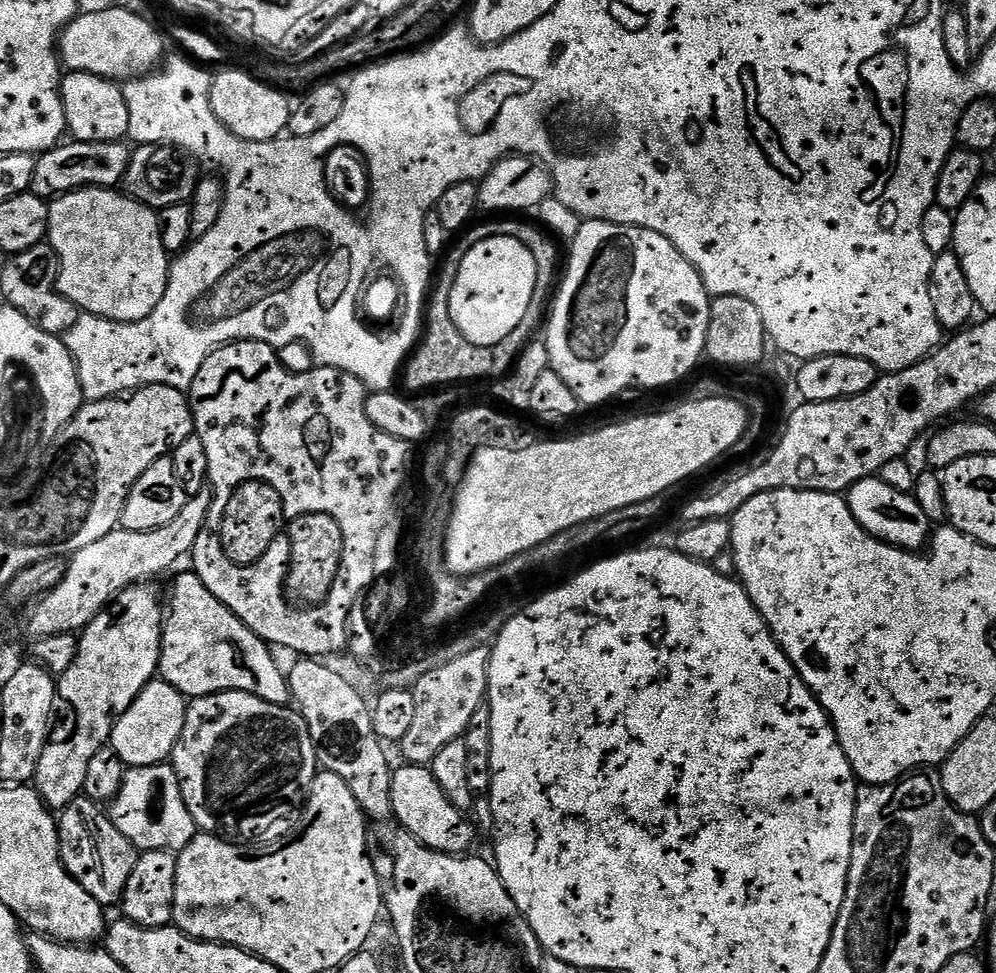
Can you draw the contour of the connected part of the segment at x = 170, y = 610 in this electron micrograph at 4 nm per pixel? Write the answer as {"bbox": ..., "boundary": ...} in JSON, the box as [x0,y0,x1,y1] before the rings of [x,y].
{"bbox":[158,570,290,705],"boundary":[[[185,570],[172,584],[172,601],[167,601],[166,615],[160,638],[160,666],[158,676],[161,681],[174,687],[185,698],[213,696],[215,692],[245,692],[254,694],[271,704],[287,705],[290,700],[288,677],[285,669],[276,665],[272,657],[273,649],[265,644],[245,626],[231,610],[198,579],[196,573]]]}

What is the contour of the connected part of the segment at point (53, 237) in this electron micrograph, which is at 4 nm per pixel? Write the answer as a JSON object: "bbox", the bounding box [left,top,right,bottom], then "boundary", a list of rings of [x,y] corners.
{"bbox":[46,188,170,324],"boundary":[[[79,188],[76,192],[56,197],[48,206],[46,240],[58,254],[60,277],[56,283],[57,289],[81,313],[129,324],[146,318],[154,306],[162,302],[162,294],[168,285],[170,253],[162,246],[159,215],[123,191]]]}

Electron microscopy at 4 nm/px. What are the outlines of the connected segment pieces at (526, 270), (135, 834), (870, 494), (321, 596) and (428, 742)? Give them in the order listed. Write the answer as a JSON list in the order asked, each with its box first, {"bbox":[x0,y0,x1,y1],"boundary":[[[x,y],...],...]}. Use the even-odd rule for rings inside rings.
[{"bbox":[450,234,537,346],"boundary":[[[494,234],[474,246],[466,258],[462,258],[462,266],[458,266],[458,278],[454,278],[454,290],[450,290],[450,318],[454,318],[454,326],[462,330],[462,334],[472,344],[478,346],[494,346],[504,343],[505,338],[533,311],[532,299],[537,299],[536,263],[534,254],[523,239],[512,236]]]},{"bbox":[110,763,198,853],"boundary":[[[171,763],[128,768],[115,800],[110,804],[114,826],[140,852],[164,850],[179,853],[198,835],[198,829],[186,802]]]},{"bbox":[846,478,930,550],"boundary":[[[869,478],[848,489],[846,499],[854,518],[870,535],[905,550],[920,550],[929,543],[930,522],[915,495],[899,493],[879,478]]]},{"bbox":[280,513,348,617],"boundary":[[[325,513],[294,514],[294,522],[290,524],[288,542],[283,544],[286,551],[286,563],[296,566],[299,560],[312,560],[316,556],[316,572],[283,572],[280,588],[280,600],[283,600],[288,612],[296,616],[314,617],[316,606],[322,606],[330,598],[333,590],[343,587],[343,572],[346,571],[344,559],[348,552],[347,533],[334,518]]]},{"bbox":[398,646,488,766],"boundary":[[[474,646],[466,654],[454,658],[438,670],[430,670],[422,682],[411,689],[414,694],[414,723],[398,748],[412,766],[428,766],[441,755],[447,744],[463,737],[472,726],[474,714],[485,703],[488,694],[488,658],[487,647]]]}]

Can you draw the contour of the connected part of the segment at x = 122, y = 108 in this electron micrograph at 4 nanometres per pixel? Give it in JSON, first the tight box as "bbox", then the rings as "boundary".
{"bbox":[60,72,130,142],"boundary":[[[68,72],[60,84],[60,94],[67,131],[72,140],[114,142],[127,137],[130,114],[126,110],[124,90],[119,83],[89,72]]]}

